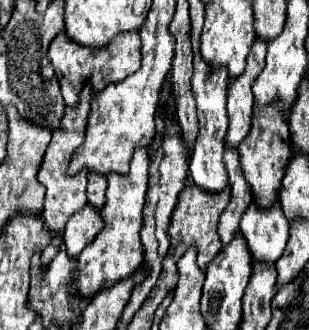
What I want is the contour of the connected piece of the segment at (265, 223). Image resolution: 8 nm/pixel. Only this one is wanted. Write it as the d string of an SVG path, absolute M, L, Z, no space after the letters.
M254 201L242 215L240 229L248 241L252 259L276 263L288 241L288 219L276 201L270 207L258 207Z

